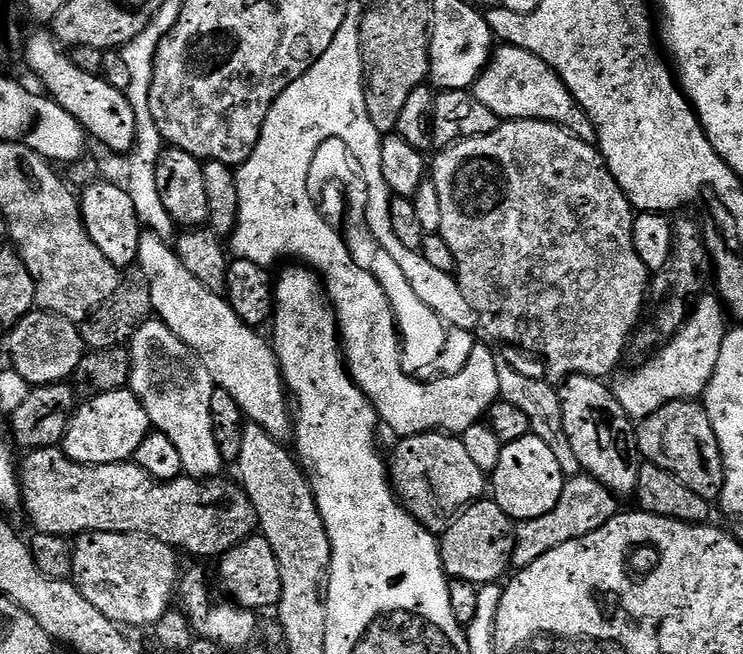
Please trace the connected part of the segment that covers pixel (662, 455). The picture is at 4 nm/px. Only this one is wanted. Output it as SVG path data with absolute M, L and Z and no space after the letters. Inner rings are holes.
M679 400L662 406L662 410L654 410L654 414L639 421L636 441L647 463L674 474L682 486L690 486L694 494L702 494L709 502L719 501L724 485L724 463L703 403Z

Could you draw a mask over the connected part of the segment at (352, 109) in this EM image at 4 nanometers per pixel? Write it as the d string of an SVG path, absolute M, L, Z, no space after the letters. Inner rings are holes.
M353 2L348 8L348 13L338 34L334 34L334 42L330 42L330 50L326 50L326 54L322 54L322 58L318 58L318 62L314 62L314 66L310 66L310 70L306 70L306 74L302 74L302 78L298 78L298 82L286 86L286 90L282 90L282 94L274 102L274 106L270 106L270 114L266 114L262 134L258 138L258 146L254 146L254 154L250 154L250 158L246 158L246 162L235 169L236 185L238 186L238 222L232 231L230 243L232 243L233 250L236 251L235 255L246 262L254 262L264 268L271 269L272 264L289 256L292 259L289 261L299 262L323 278L328 299L332 301L336 310L336 323L340 329L342 351L348 371L351 372L357 386L367 394L369 402L376 407L377 417L382 421L383 427L385 424L390 431L397 432L397 437L400 438L423 432L463 434L470 426L481 423L485 419L488 409L500 399L498 370L496 369L497 357L492 356L491 350L487 348L487 346L489 347L487 343L476 342L476 356L472 356L472 364L468 364L468 368L435 368L433 365L436 362L436 355L440 353L440 344L444 344L444 336L404 336L404 324L400 324L400 352L396 352L396 324L392 324L392 308L388 308L388 300L384 300L384 292L380 292L380 284L376 284L376 280L372 280L372 276L376 276L376 272L380 272L380 276L384 276L384 272L404 272L404 276L408 276L407 287L409 289L420 288L420 296L424 296L424 300L428 300L428 304L432 304L432 313L440 316L440 320L444 320L444 324L452 324L455 328L464 331L465 334L477 331L477 314L474 310L470 310L470 302L466 302L455 275L430 266L430 262L426 262L423 254L406 250L406 246L402 246L402 242L398 242L398 238L394 238L394 226L390 226L390 193L386 186L386 178L382 178L382 150L380 149L382 133L376 129L374 122L370 122L370 114L366 110L366 98L364 97L364 63L360 53L361 15L361 5Z

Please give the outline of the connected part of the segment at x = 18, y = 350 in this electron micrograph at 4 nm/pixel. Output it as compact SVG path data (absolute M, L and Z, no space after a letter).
M33 310L18 321L7 336L11 371L22 374L30 386L58 384L75 377L76 368L86 353L83 331L73 321L53 312Z

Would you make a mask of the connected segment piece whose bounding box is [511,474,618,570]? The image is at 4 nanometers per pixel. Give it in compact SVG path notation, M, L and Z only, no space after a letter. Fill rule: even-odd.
M581 474L571 477L565 483L558 506L554 506L550 514L542 514L542 518L525 520L515 525L511 567L516 570L525 568L538 562L542 554L550 554L554 546L562 546L562 542L594 534L594 530L606 526L606 522L610 522L610 518L616 516L618 511L616 503L618 503L616 493L602 486L602 482L598 482L593 476Z

